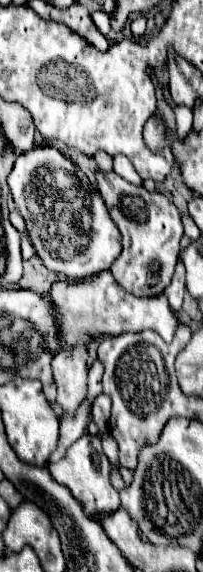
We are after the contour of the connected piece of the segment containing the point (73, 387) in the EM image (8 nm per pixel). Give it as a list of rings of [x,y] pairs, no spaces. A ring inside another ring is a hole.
[[[110,272],[96,274],[90,282],[58,282],[52,288],[52,308],[60,320],[60,350],[52,360],[54,382],[58,386],[56,404],[64,414],[74,414],[78,404],[86,398],[86,380],[88,380],[88,352],[86,344],[92,336],[118,336],[124,332],[142,332],[146,328],[158,332],[166,342],[172,340],[172,334],[178,326],[178,318],[172,314],[164,294],[152,298],[138,298],[126,292]]]

